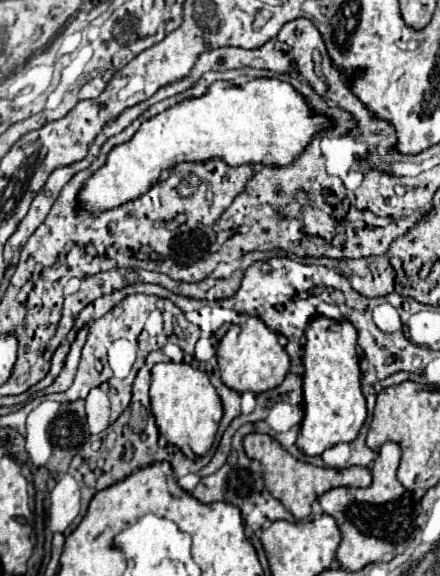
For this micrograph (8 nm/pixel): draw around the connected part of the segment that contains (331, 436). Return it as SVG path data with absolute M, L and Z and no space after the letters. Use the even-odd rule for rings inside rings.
M317 316L311 320L309 328L305 330L305 352L303 352L303 422L301 422L301 436L297 438L297 446L307 456L319 456L323 450L339 444L339 442L353 442L357 438L361 426L367 417L366 400L361 394L361 368L357 356L357 330L349 320L335 322L325 316Z

